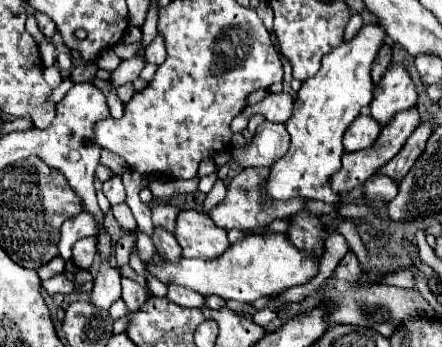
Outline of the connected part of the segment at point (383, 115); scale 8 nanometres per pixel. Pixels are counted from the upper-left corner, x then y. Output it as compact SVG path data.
M392 64L376 86L376 96L370 104L370 110L380 124L386 124L396 112L412 108L416 98L418 94L408 70L402 64Z

